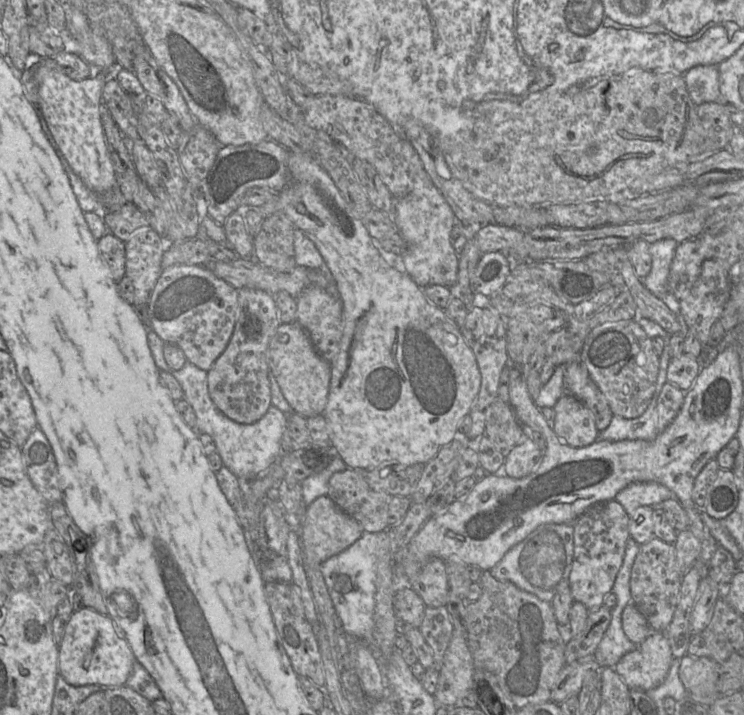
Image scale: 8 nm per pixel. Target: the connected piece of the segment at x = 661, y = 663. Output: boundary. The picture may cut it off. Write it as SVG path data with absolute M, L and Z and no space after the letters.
M652 632L613 668L630 689L644 692L658 687L667 676L673 655L665 633Z

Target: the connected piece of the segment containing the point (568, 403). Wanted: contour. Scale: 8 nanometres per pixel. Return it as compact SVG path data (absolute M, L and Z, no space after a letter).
M564 393L553 410L552 430L567 445L582 448L598 439L599 431L596 428L593 414L574 396Z

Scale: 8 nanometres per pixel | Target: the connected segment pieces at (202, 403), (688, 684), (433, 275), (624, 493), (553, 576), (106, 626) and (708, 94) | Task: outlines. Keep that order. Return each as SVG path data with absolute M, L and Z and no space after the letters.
M152 330L147 332L155 364L159 371L170 373L180 384L183 390L183 399L190 404L196 415L194 430L198 434L208 434L216 446L216 453L221 457L223 466L232 472L242 483L249 483L266 472L282 454L281 438L287 428L287 417L294 413L285 400L274 375L268 373L270 383L271 406L256 422L241 424L232 421L222 414L212 402L208 392L207 372L186 361L180 370L172 370L166 363L163 354L164 341Z
M688 653L681 658L679 678L688 693L712 694L719 679L719 665L707 657L692 657Z
M416 150L411 158L411 177L414 189L408 195L396 198L394 207L395 226L407 243L407 249L401 255L401 268L422 288L430 285L454 287L458 280L459 254L452 245L451 232L459 221L451 206L426 172Z
M635 482L622 489L615 500L622 505L628 515L640 506L651 506L676 499L675 494L666 486L656 482Z
M574 523L542 524L513 546L489 572L495 579L510 581L550 603L559 590L569 585L573 553Z
M84 607L72 614L65 625L59 645L58 671L73 686L98 685L102 688L124 686L136 657L111 617Z
M698 65L683 74L686 88L694 104L721 101L717 65Z

